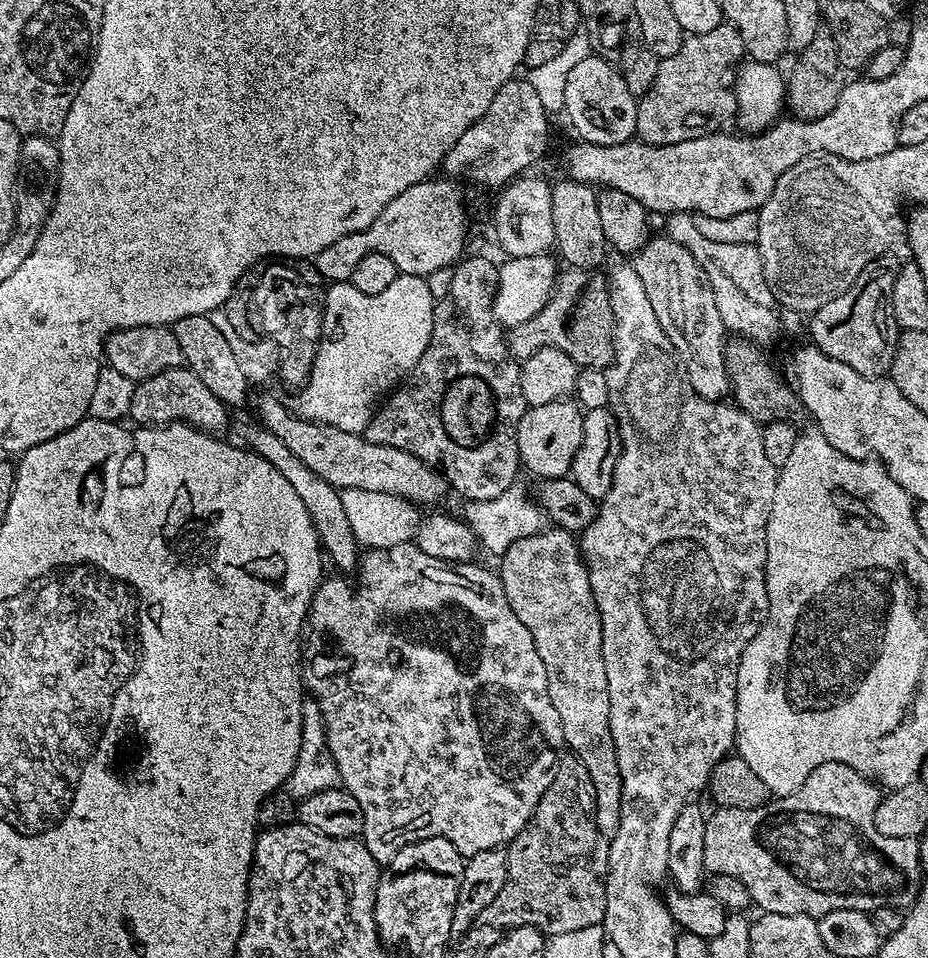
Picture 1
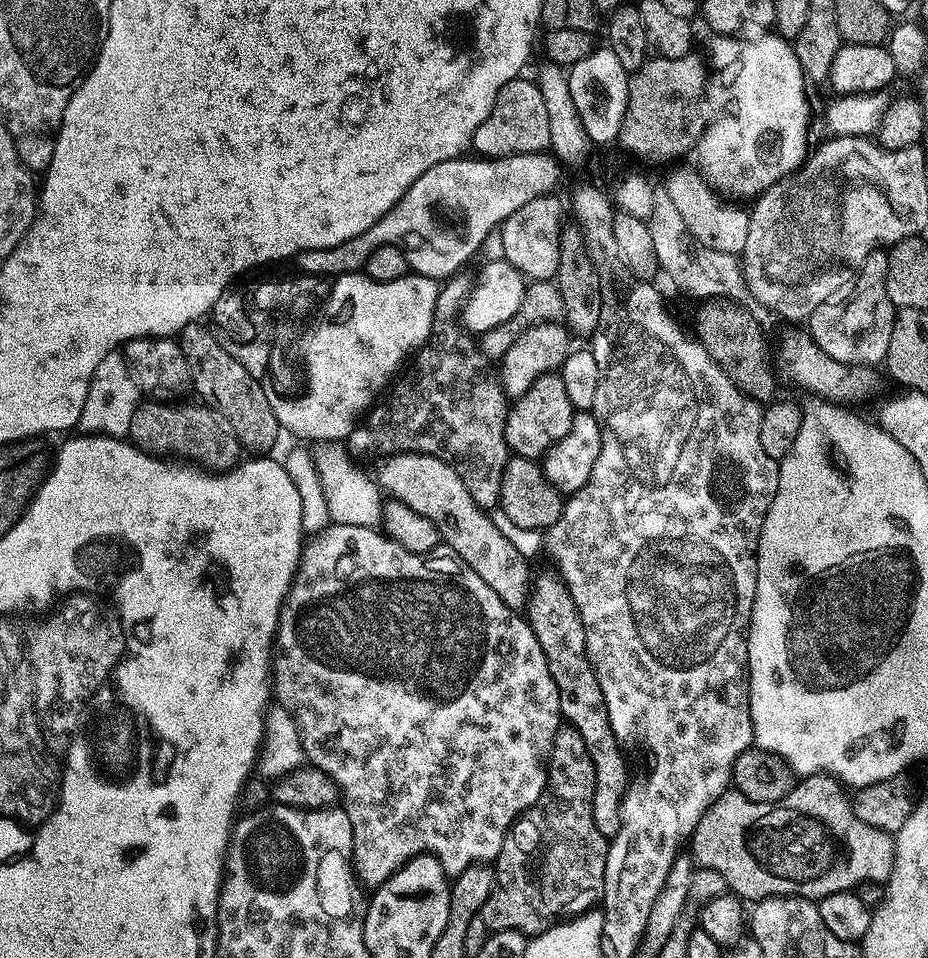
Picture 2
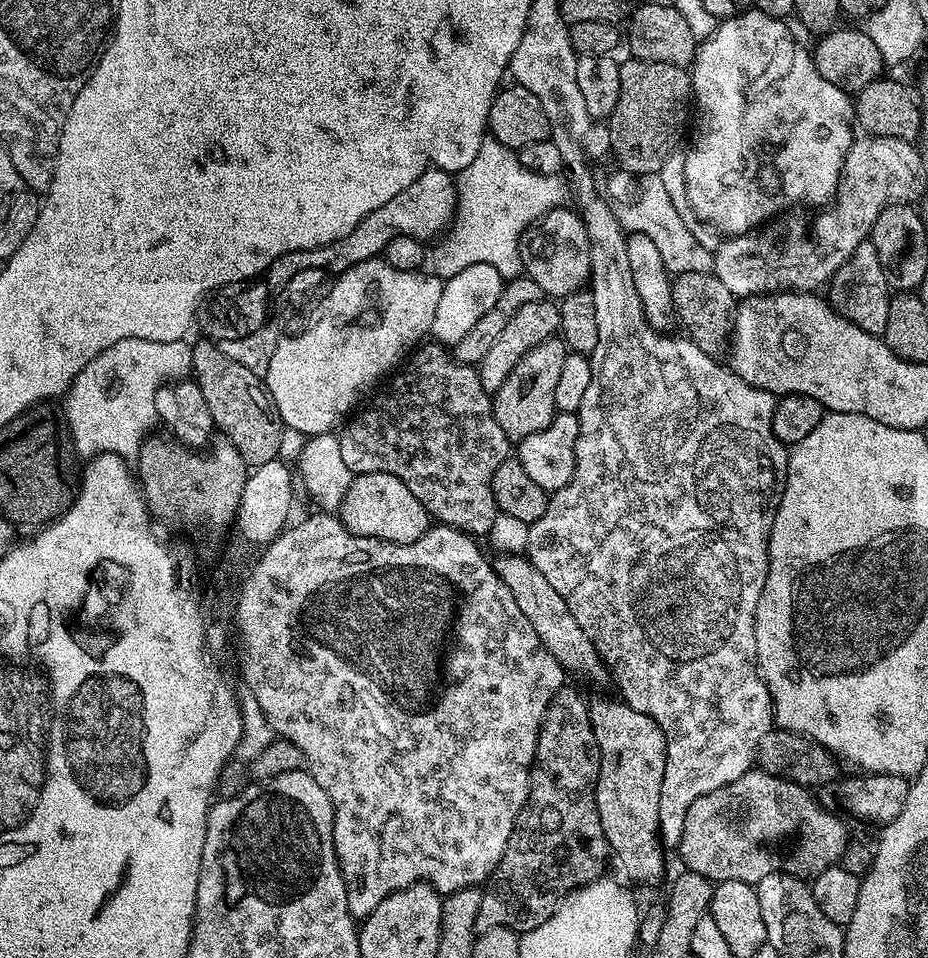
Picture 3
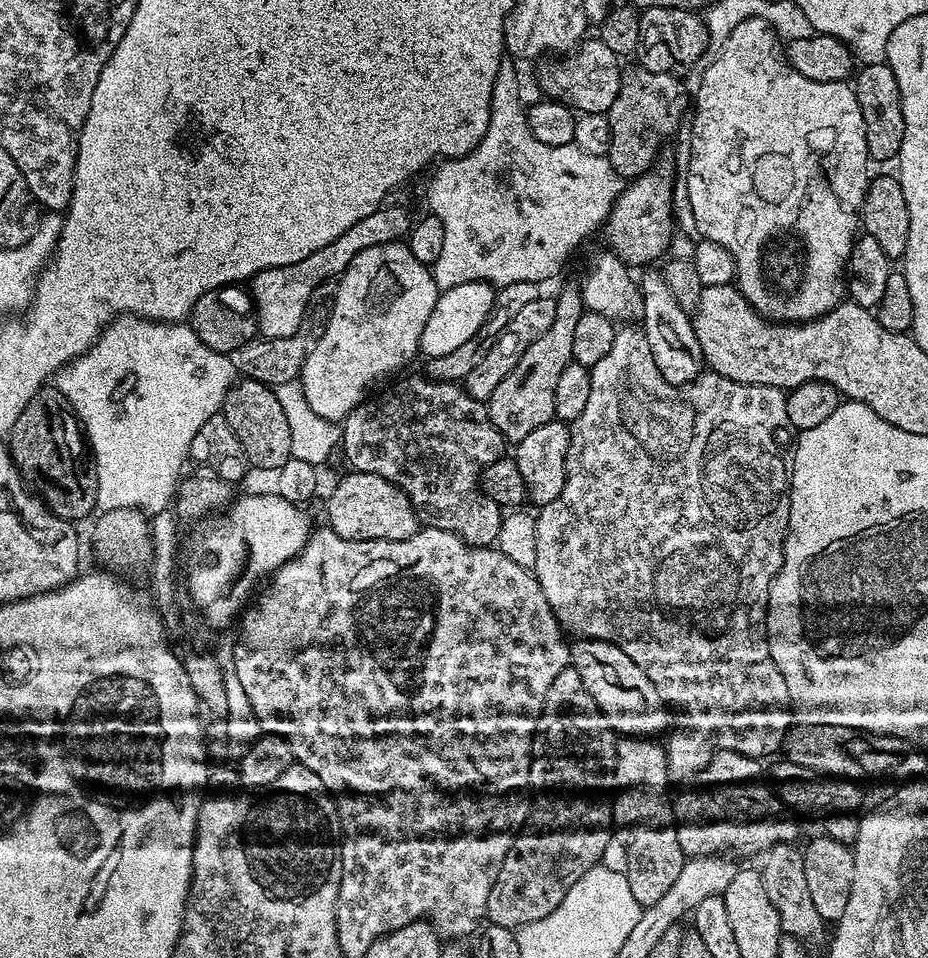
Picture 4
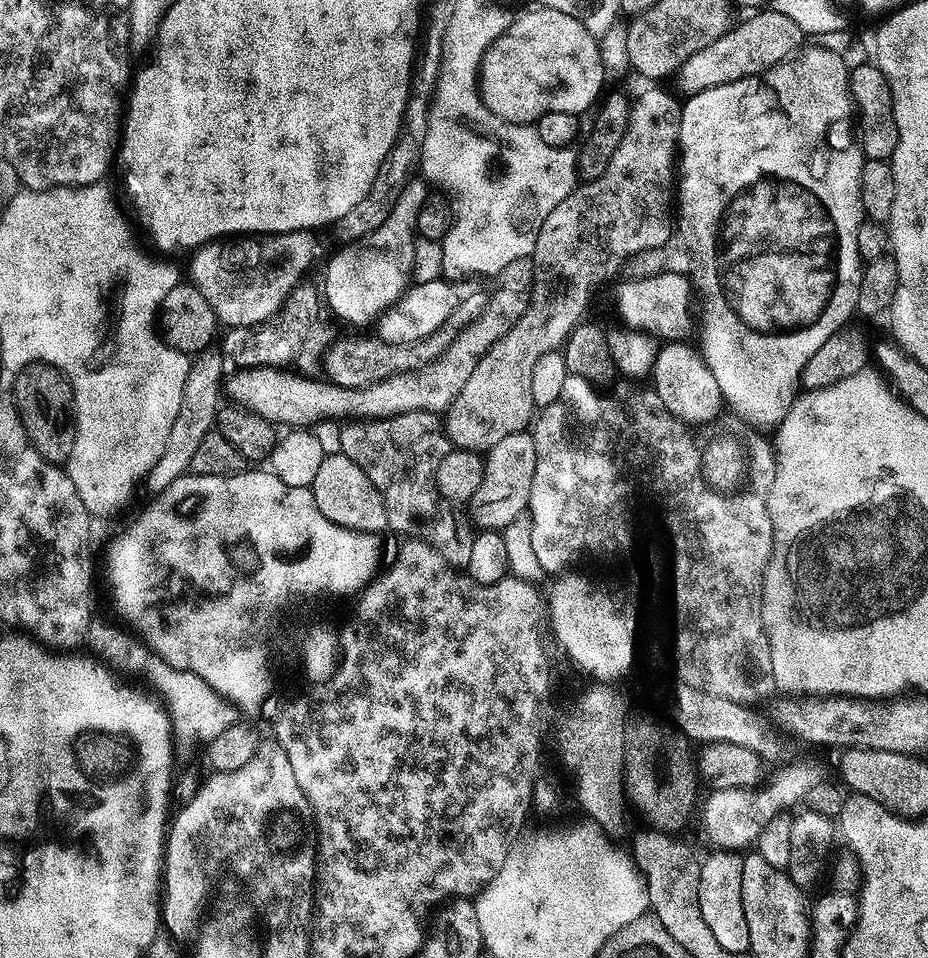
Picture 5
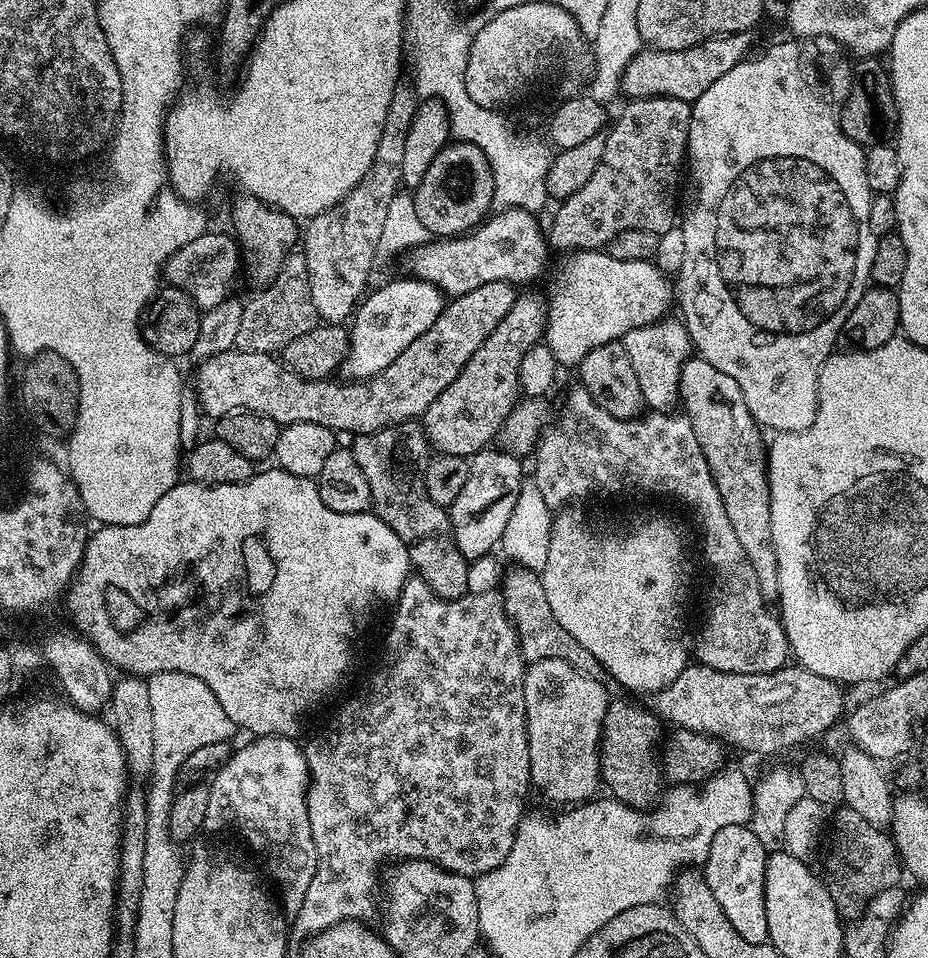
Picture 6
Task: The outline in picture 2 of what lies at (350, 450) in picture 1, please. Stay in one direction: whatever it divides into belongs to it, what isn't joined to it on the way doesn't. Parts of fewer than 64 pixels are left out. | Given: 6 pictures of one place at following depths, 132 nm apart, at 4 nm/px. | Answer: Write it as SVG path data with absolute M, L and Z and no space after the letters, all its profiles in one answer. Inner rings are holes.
M401 452L388 456L380 465L378 483L389 497L406 502L422 518L430 518L441 541L448 543L454 555L466 562L502 602L517 610L528 604L534 584L534 573L528 569L529 557L518 554L514 542L498 530L495 519L474 502L462 476L451 463L426 453Z

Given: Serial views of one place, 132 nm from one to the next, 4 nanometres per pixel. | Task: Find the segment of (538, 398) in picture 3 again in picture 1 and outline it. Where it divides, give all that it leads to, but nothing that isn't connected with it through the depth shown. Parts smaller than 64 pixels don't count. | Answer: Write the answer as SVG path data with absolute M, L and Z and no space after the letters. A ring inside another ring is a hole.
M572 398L546 402L546 406L525 407L516 435L523 471L533 472L540 480L567 477L572 471L574 454L578 454L578 446L582 446L584 414L585 409Z

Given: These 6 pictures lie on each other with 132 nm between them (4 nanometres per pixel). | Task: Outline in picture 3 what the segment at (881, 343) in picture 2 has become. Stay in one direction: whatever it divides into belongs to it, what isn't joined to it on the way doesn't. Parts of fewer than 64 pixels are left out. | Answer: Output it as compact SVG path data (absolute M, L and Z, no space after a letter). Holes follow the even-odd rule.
M866 239L850 254L850 258L836 272L830 281L832 293L826 299L840 315L845 316L854 326L866 330L872 336L883 337L886 322L890 318L890 302L893 293L888 286L888 272L878 258L871 239Z

